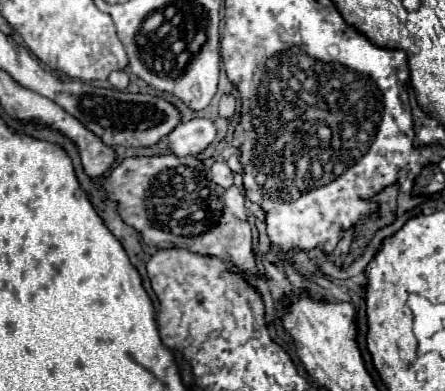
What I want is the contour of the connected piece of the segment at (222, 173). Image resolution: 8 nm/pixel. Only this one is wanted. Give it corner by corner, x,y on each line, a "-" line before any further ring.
223,161
213,163
211,173
213,173
213,175
211,175
211,179
213,179
219,187
229,189
229,187
233,185
233,171
227,167
227,163
223,163

